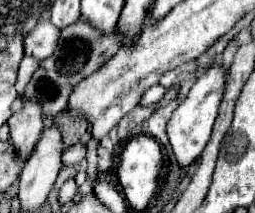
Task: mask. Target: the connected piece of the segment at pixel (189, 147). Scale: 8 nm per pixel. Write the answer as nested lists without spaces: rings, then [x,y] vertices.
[[[212,63],[208,67],[208,71],[194,83],[188,97],[172,113],[172,117],[168,121],[168,139],[170,139],[172,151],[174,151],[176,163],[182,169],[188,169],[200,157],[202,149],[206,147],[210,133],[212,133],[212,125],[218,115],[218,105],[220,105],[222,93],[224,93],[224,69],[220,63]]]

